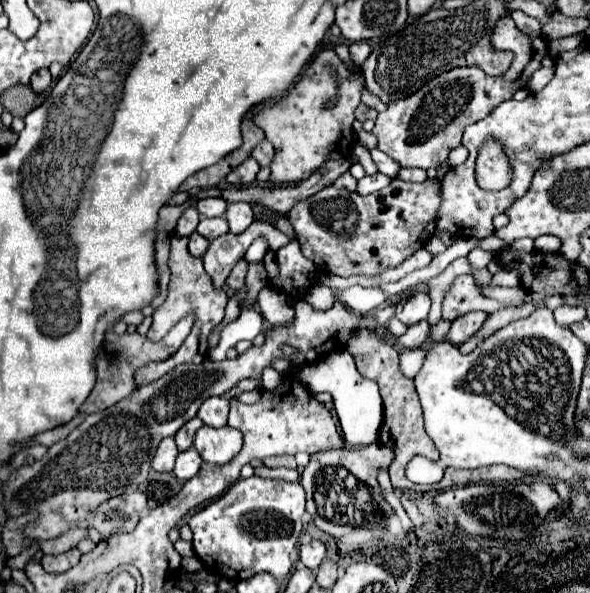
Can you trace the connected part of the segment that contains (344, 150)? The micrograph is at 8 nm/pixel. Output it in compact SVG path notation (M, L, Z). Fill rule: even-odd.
M323 49L283 99L263 105L259 113L255 113L253 123L265 131L267 141L275 147L275 161L271 163L269 177L273 185L301 183L327 161L351 155L355 141L353 111L361 103L363 85L363 77L349 73L333 49ZM329 99L335 99L333 107L327 107Z

